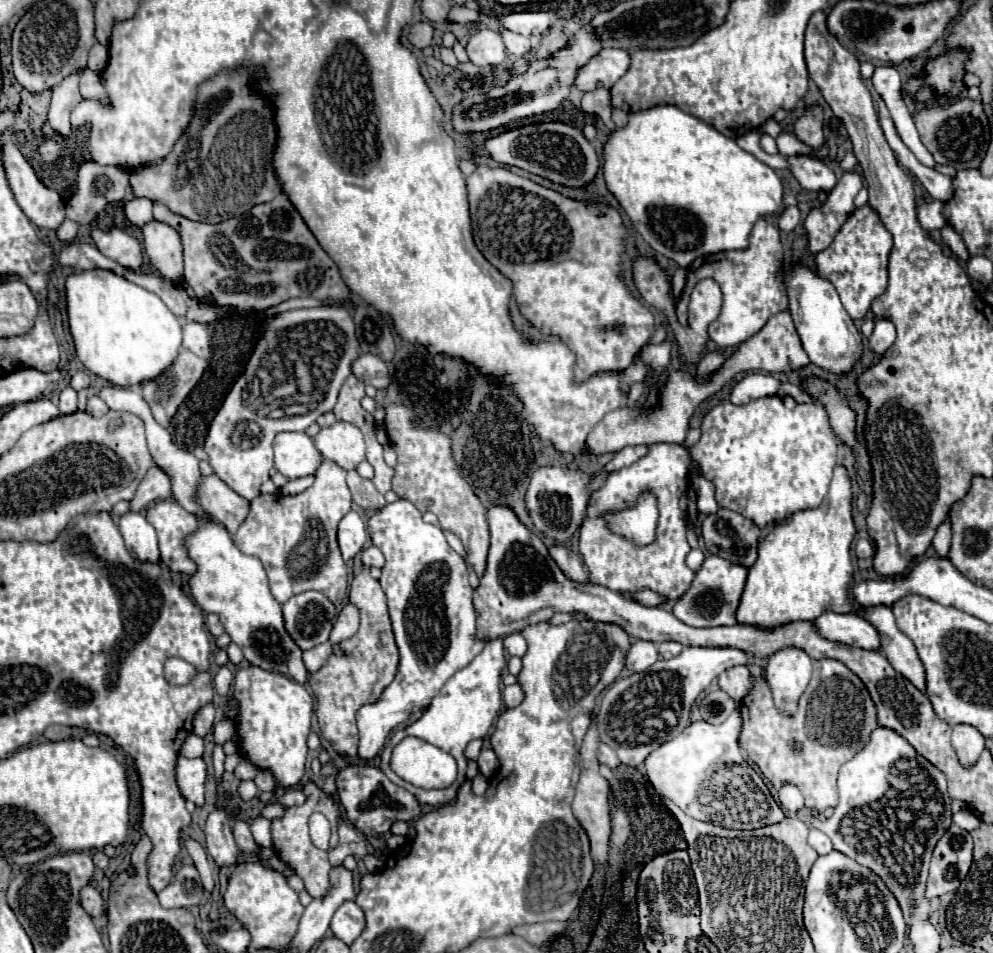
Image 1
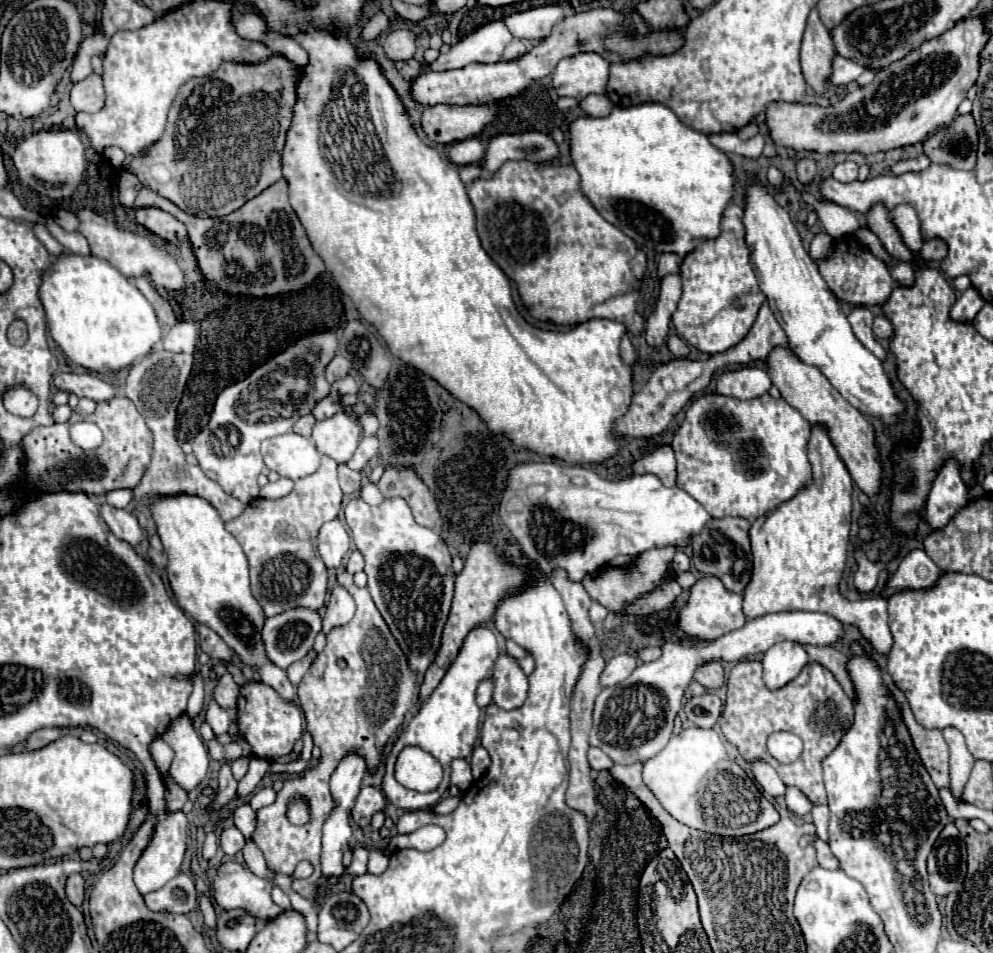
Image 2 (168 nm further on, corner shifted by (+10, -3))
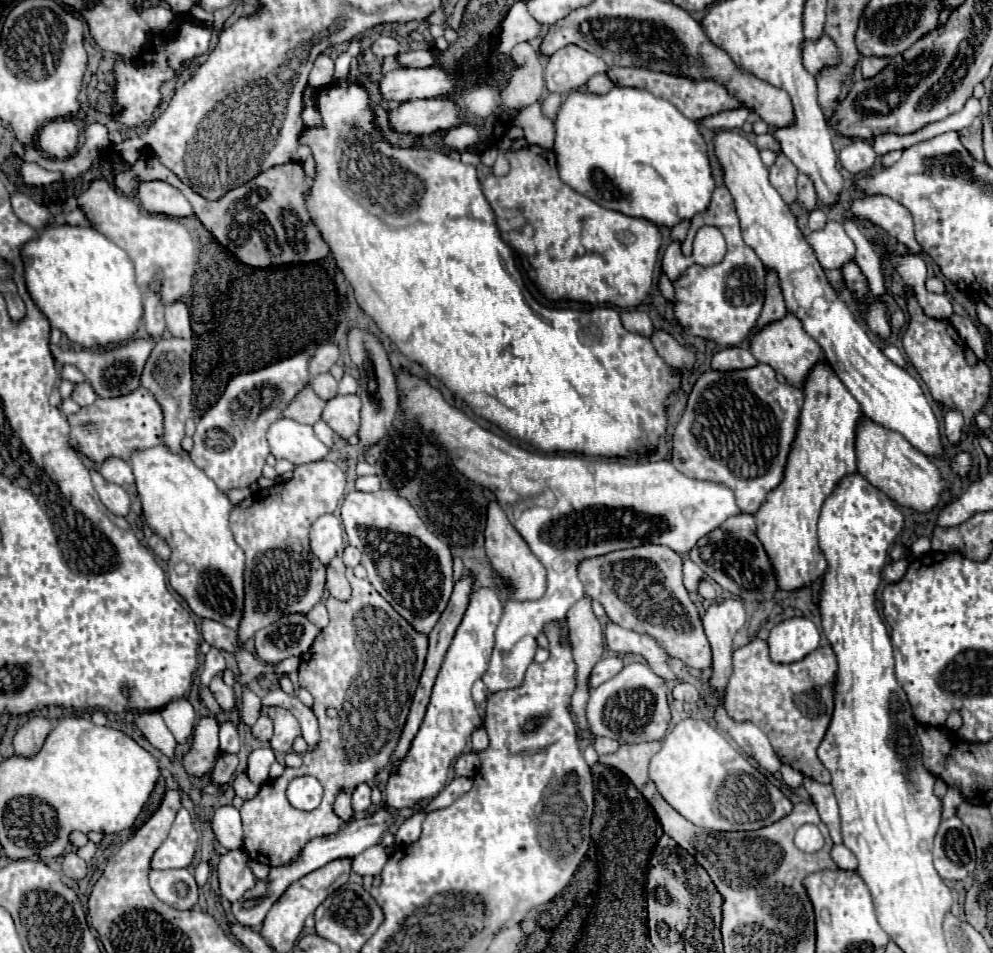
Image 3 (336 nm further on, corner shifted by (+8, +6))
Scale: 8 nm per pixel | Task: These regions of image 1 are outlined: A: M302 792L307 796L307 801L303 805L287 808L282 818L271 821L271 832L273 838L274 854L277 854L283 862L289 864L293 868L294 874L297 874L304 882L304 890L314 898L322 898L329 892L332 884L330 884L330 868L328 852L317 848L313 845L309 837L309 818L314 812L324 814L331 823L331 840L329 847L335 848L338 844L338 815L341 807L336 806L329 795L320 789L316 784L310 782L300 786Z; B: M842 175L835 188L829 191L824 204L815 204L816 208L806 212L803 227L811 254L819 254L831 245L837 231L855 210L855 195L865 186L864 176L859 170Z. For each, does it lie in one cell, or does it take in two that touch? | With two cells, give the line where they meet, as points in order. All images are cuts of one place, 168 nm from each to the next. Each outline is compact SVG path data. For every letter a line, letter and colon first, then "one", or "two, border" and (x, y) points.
A: one
B: one

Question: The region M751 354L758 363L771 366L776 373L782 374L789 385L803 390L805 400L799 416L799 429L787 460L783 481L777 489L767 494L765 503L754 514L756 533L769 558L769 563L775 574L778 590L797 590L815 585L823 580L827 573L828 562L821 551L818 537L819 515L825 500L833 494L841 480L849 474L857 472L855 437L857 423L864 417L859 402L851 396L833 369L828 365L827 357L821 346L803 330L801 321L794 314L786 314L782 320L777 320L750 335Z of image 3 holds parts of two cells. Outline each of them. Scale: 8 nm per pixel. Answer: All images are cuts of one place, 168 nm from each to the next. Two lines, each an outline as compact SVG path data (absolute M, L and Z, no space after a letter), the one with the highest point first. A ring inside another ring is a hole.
M786 314L782 320L777 320L750 335L751 354L758 363L771 366L776 373L782 374L789 385L803 389L811 370L819 363L828 363L827 357L821 346L803 330L801 321L794 314Z
M819 363L811 373L802 389L805 400L799 416L799 429L787 460L783 481L777 489L767 494L765 503L754 514L756 520L756 533L769 558L769 563L775 574L778 590L797 590L815 585L823 580L827 573L828 562L821 551L818 537L819 515L825 500L833 494L841 480L849 474L857 472L855 437L857 423L864 417L859 402L851 396L839 377L835 375L830 365Z

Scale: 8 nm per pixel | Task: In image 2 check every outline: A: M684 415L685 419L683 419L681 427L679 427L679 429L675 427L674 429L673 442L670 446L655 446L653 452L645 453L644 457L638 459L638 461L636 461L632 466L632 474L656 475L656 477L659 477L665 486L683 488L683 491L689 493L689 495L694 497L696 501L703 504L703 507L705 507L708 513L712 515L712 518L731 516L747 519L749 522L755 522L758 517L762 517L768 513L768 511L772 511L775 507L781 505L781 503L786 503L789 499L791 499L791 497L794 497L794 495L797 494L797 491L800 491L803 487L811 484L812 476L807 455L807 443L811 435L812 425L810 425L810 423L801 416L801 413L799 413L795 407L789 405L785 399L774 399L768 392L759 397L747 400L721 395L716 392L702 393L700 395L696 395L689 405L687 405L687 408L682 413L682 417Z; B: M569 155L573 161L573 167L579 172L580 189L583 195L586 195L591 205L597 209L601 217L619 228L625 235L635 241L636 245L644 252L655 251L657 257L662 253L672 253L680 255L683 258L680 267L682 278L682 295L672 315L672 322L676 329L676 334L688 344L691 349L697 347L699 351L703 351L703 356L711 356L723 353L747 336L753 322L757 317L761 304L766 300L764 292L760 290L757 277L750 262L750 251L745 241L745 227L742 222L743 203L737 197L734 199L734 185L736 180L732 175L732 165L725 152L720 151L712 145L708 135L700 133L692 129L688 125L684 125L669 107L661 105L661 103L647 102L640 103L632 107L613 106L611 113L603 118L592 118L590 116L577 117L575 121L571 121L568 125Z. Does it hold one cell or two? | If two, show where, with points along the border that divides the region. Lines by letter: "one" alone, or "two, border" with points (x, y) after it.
A: two, border (669, 446), (672, 448), (675, 458), (676, 485)
B: two, border (733, 199), (721, 213), (719, 234), (714, 238), (708, 238), (703, 241), (684, 258)

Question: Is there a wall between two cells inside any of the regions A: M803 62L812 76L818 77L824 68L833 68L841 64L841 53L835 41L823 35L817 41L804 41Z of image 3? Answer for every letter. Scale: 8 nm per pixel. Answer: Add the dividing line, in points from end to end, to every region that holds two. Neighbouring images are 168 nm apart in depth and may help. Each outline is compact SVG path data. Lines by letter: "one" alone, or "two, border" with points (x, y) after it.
A: one

